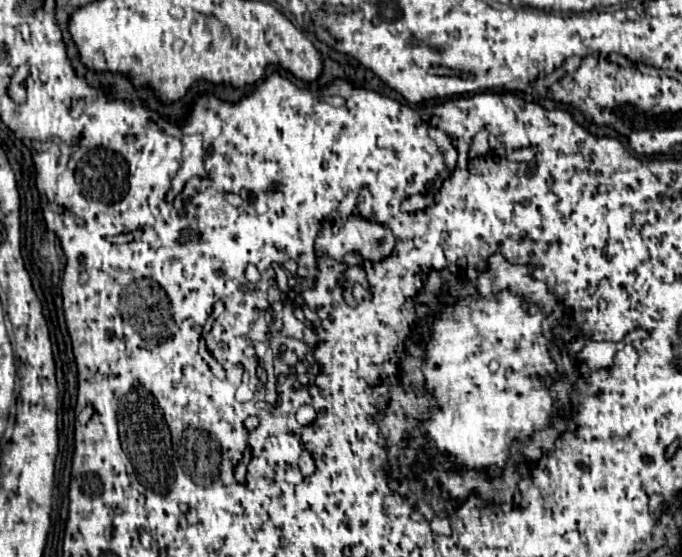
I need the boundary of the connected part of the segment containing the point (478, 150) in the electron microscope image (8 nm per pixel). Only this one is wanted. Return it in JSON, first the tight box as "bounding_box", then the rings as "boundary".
{"bounding_box":[469,130,490,158],"boundary":[[[481,130],[474,138],[474,148],[470,149],[469,158],[484,157],[484,154],[490,150],[488,144],[488,132]]]}

